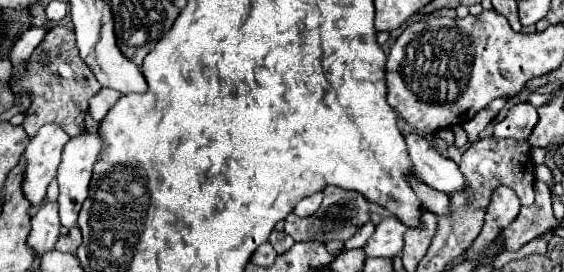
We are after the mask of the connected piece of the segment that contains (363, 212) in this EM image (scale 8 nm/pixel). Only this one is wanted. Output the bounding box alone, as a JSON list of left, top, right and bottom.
[285,187,371,243]

